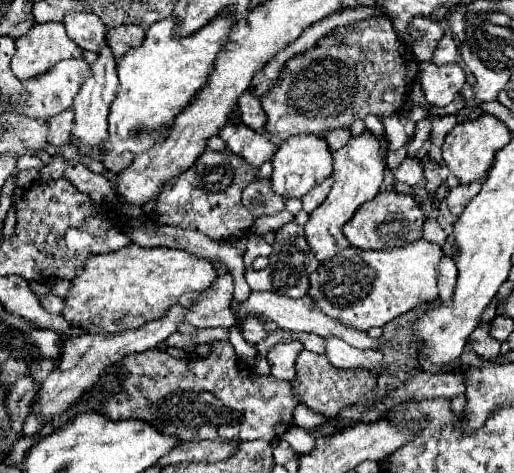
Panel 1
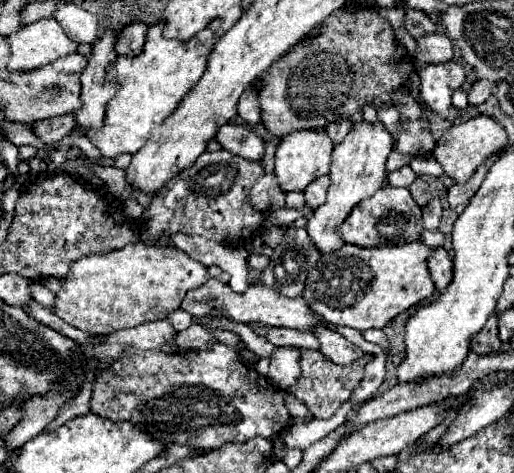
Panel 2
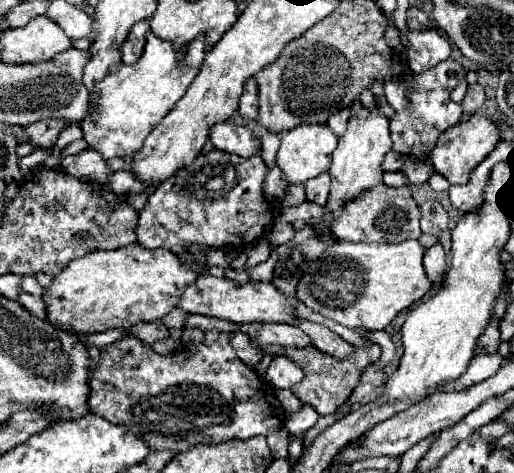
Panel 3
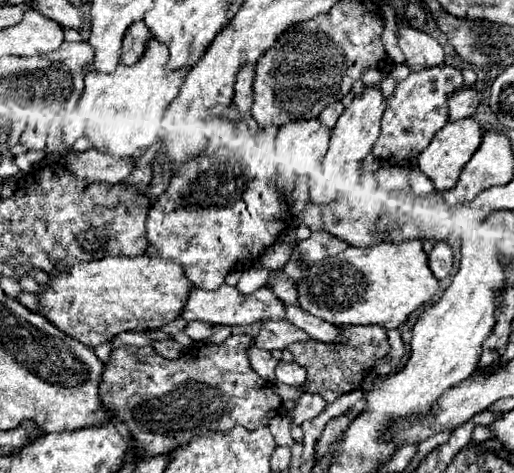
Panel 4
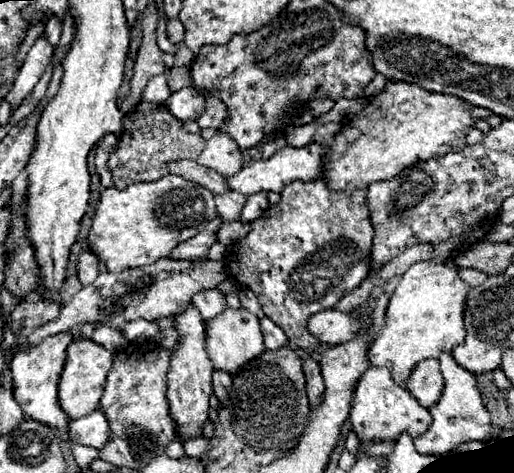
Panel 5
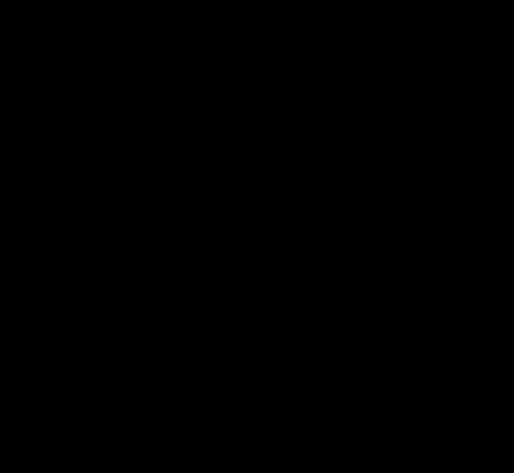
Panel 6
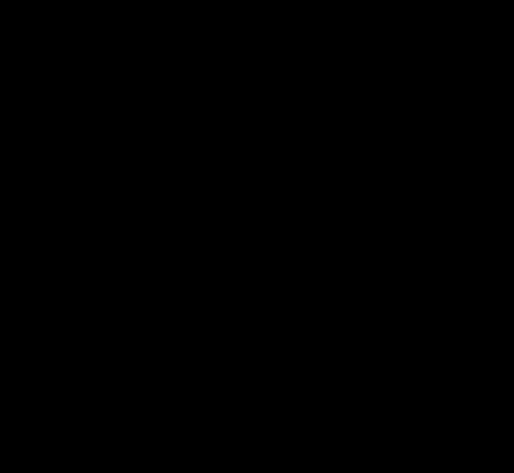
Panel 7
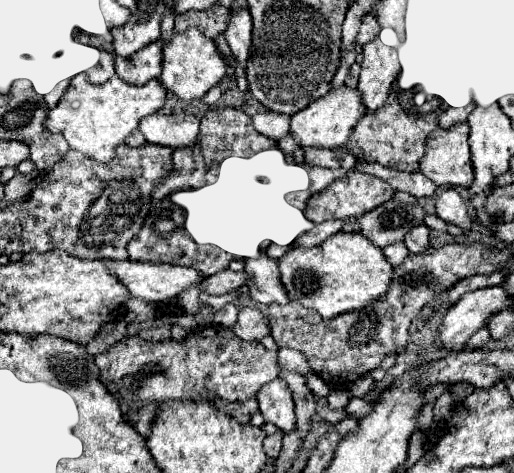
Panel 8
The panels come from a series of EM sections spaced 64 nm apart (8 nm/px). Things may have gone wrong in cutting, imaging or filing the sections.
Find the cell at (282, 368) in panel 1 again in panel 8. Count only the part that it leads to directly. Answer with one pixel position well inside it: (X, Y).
(276, 403)

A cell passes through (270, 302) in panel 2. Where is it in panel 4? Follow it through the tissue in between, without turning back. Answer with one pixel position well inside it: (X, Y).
(226, 306)

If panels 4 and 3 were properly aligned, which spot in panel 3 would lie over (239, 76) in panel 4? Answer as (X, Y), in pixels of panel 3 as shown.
(242, 80)

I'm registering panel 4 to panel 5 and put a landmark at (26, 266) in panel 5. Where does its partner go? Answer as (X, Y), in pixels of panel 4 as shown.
(499, 280)

